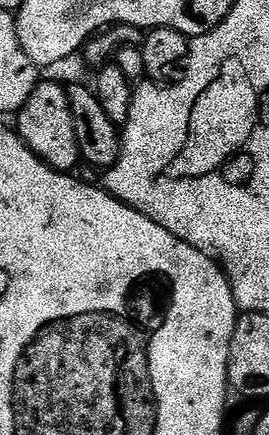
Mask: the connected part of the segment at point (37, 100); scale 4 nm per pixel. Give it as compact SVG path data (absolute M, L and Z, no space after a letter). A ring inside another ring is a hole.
M43 79L32 90L25 106L16 113L16 131L21 140L23 140L30 149L36 153L40 159L48 166L52 166L58 172L67 174L75 171L74 167L80 164L78 155L78 143L76 142L76 126L74 125L74 111L70 108L70 94L65 87L61 88L54 80Z

